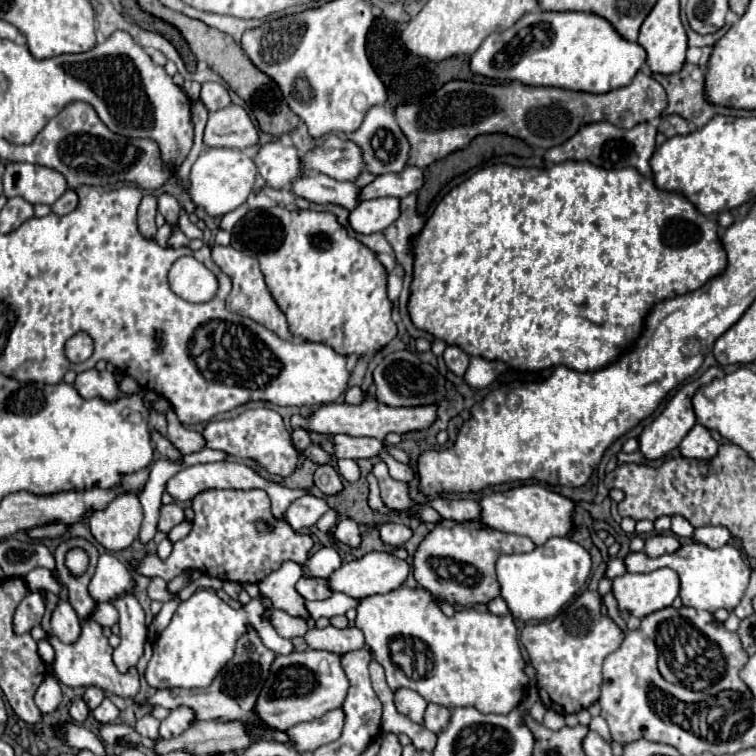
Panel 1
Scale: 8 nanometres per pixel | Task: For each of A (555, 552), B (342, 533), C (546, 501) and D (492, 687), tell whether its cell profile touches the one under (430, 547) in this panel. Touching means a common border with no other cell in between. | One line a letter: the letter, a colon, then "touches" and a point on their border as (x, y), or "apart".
A: touches (498, 559)
B: apart
C: touches (508, 532)
D: touches (430, 594)

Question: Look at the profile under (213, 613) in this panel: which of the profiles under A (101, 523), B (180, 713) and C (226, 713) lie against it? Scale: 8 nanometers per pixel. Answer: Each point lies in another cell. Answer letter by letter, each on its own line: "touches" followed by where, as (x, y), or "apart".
A: apart
B: apart
C: touches (228, 661)

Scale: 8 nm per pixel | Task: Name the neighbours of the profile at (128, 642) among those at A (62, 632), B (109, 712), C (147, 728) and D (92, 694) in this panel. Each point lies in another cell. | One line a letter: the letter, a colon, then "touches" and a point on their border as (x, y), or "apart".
A: apart
B: apart
C: apart
D: apart

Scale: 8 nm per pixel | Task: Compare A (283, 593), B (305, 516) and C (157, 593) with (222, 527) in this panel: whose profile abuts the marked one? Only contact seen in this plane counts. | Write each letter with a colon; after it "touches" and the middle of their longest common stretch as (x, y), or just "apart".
A: touches (280, 566)
B: touches (292, 526)
C: touches (160, 578)

